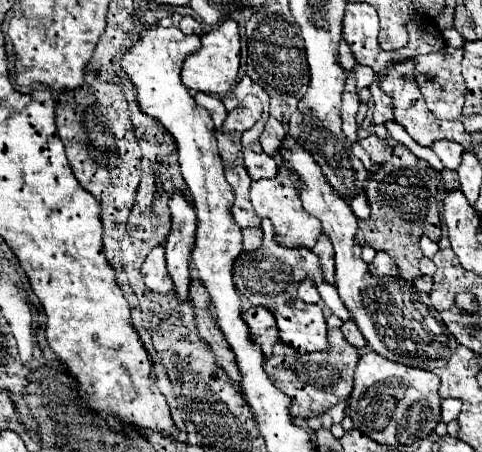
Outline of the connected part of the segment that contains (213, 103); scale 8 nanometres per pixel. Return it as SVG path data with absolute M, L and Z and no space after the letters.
M195 93L193 97L195 97L197 105L201 105L203 109L209 111L215 127L221 127L223 121L225 121L225 117L227 117L227 111L225 111L221 99L217 95L209 95L209 93Z

